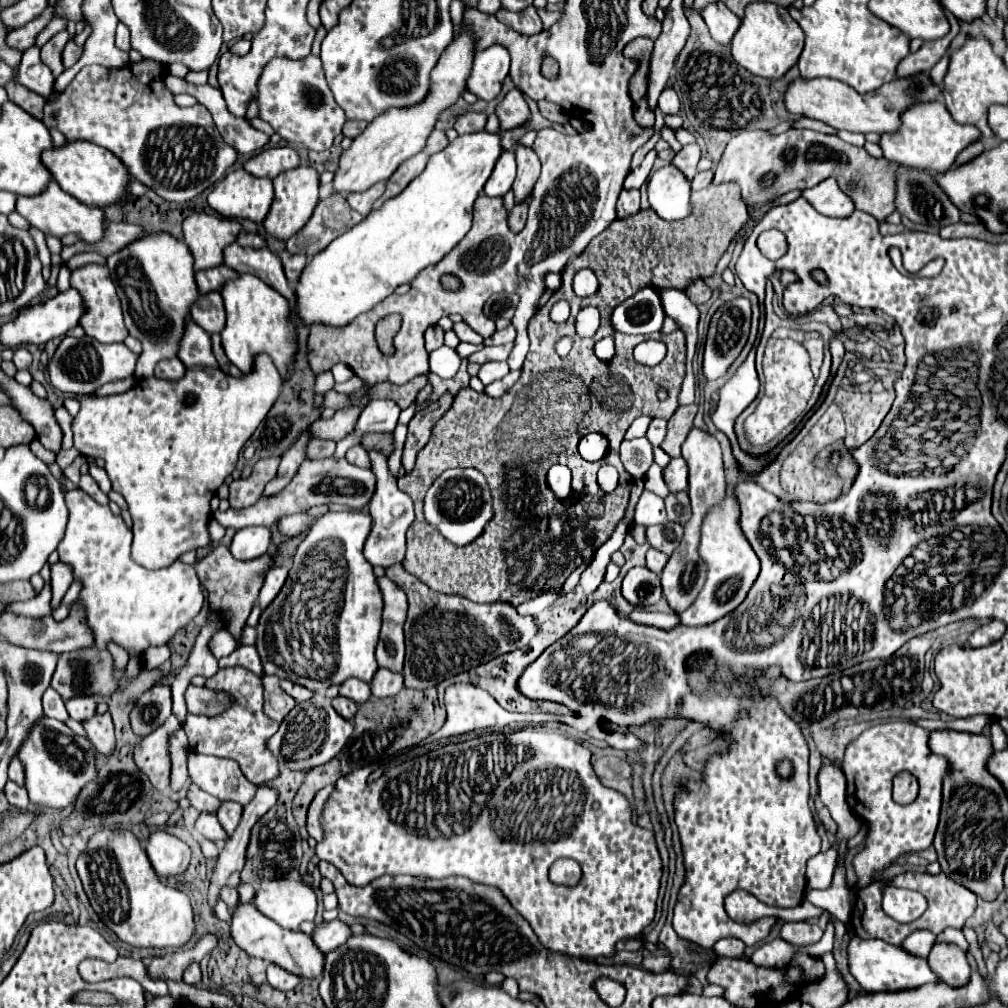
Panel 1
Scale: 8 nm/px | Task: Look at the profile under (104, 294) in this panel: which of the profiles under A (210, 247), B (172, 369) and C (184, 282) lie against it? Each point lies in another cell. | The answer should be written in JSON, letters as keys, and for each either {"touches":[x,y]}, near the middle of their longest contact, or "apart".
{"A":"apart","B":"apart","C":{"touches":[118,299]}}

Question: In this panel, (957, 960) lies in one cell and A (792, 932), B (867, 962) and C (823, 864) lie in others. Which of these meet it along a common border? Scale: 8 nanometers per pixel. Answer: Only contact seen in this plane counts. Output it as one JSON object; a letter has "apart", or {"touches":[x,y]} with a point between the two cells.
{"A":"apart","B":{"touches":[932,970]},"C":"apart"}

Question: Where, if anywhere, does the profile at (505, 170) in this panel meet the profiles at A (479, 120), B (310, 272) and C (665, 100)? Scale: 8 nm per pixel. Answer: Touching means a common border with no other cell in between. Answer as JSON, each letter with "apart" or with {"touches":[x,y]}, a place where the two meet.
{"A":"apart","B":{"touches":[493,168]},"C":"apart"}

